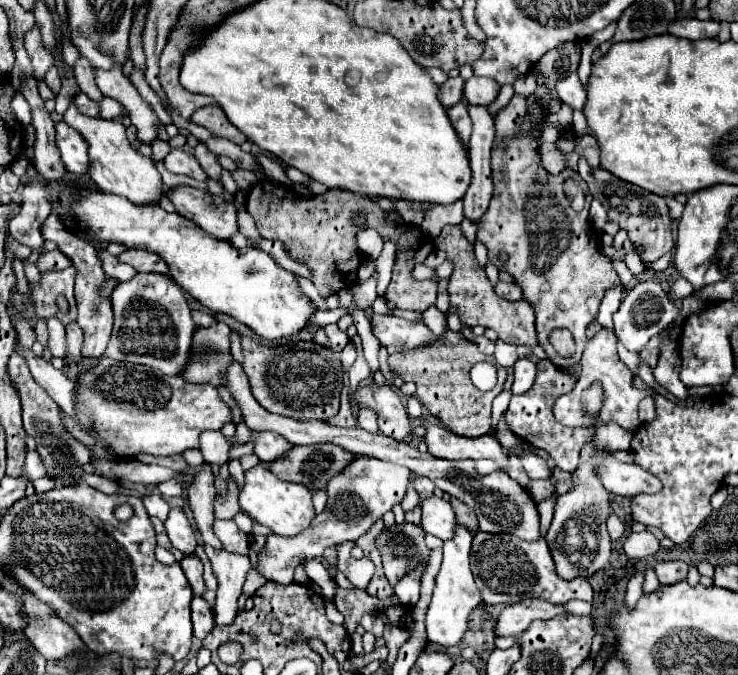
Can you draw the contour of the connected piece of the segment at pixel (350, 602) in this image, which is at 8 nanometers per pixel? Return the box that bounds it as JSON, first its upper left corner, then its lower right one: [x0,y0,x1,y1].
[334,586,402,634]

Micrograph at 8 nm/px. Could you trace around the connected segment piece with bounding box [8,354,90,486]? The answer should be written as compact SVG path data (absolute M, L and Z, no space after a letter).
M12 354L8 360L8 376L20 396L22 402L22 420L24 420L24 430L28 436L32 436L36 440L38 446L38 454L42 456L46 468L48 468L48 476L56 478L58 486L66 486L66 484L74 484L80 480L80 476L84 474L84 470L80 466L90 462L90 450L84 448L78 440L74 440L62 426L62 412L56 406L56 402L48 396L48 392L38 386L32 380L32 374L28 370L28 366L24 364L24 358L18 354Z

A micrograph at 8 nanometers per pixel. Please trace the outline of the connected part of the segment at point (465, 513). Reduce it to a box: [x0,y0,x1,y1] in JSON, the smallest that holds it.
[450,498,478,532]

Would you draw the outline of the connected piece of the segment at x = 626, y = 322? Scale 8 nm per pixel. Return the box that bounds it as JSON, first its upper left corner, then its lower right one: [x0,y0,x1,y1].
[612,278,706,352]

